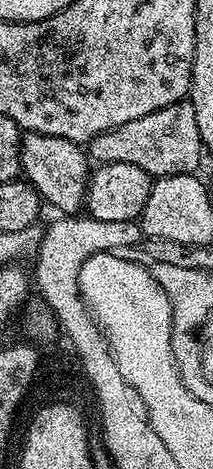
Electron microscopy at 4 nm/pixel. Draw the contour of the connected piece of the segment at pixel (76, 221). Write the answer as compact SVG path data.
M56 216L56 219L49 224L48 230L46 226L43 231L40 248L34 254L34 259L36 258L34 286L36 290L37 288L40 289L39 297L55 312L65 335L80 330L80 323L72 318L72 304L76 298L78 300L77 293L74 291L74 287L78 282L78 264L86 261L90 254L115 251L117 249L116 230L118 230L118 223L114 220L94 220L87 216Z

